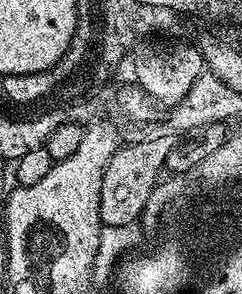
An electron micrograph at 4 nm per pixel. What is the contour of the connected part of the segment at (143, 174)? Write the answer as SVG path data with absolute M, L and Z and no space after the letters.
M168 137L147 139L141 143L129 142L121 145L114 157L110 157L110 165L106 165L106 173L102 177L100 221L103 226L130 225L141 218L151 191L161 182L160 171L165 170L164 162L172 145L173 140Z

